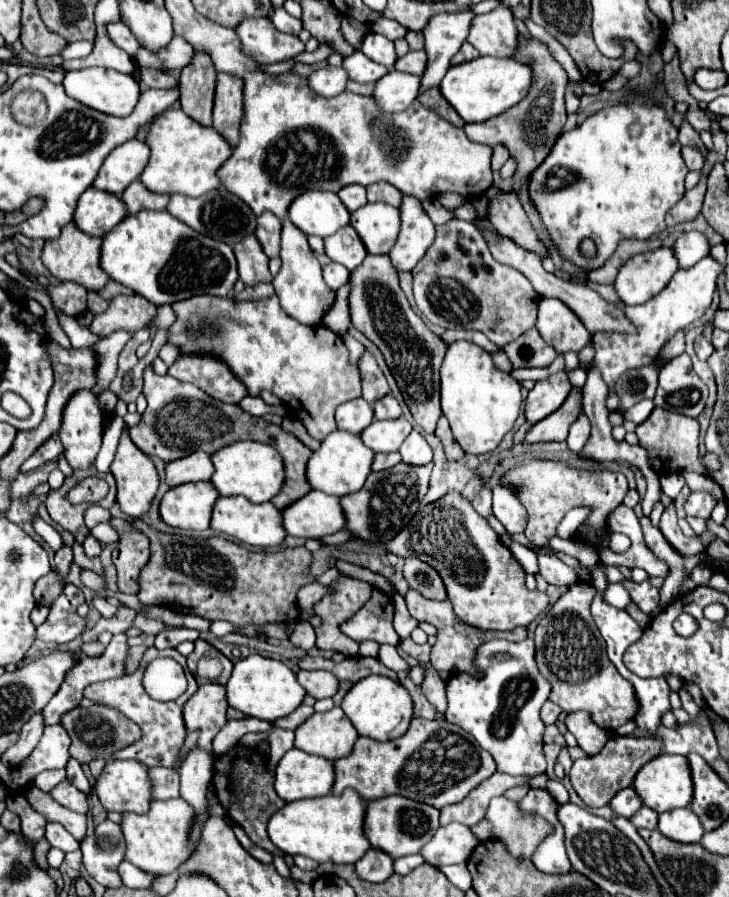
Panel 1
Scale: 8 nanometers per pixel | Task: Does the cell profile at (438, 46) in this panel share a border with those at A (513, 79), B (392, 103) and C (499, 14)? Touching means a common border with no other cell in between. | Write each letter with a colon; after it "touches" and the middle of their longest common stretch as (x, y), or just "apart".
A: touches (444, 75)
B: touches (419, 84)
C: touches (469, 27)

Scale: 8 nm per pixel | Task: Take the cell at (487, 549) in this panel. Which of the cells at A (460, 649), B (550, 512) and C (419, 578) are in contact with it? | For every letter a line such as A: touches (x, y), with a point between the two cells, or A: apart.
A: touches (477, 626)
B: apart
C: touches (434, 570)

